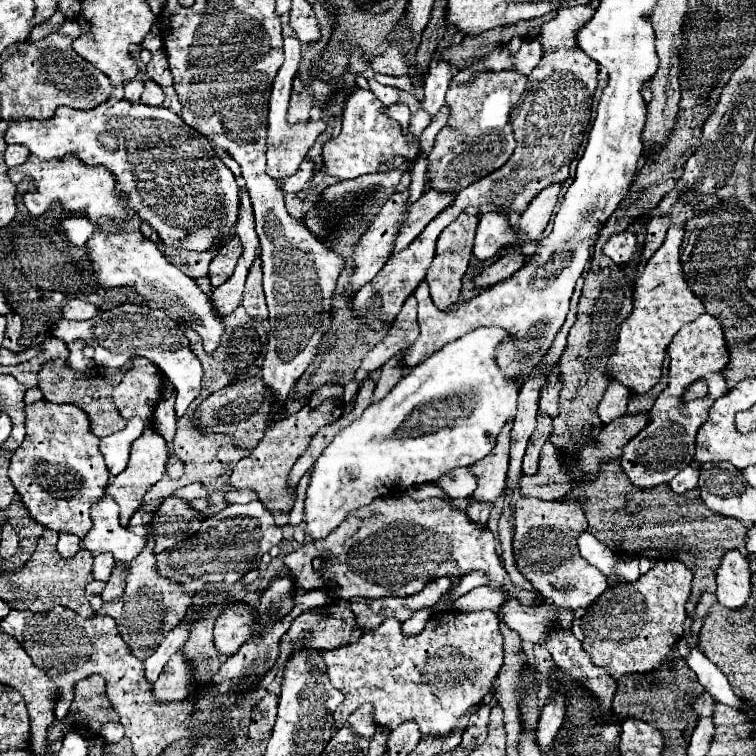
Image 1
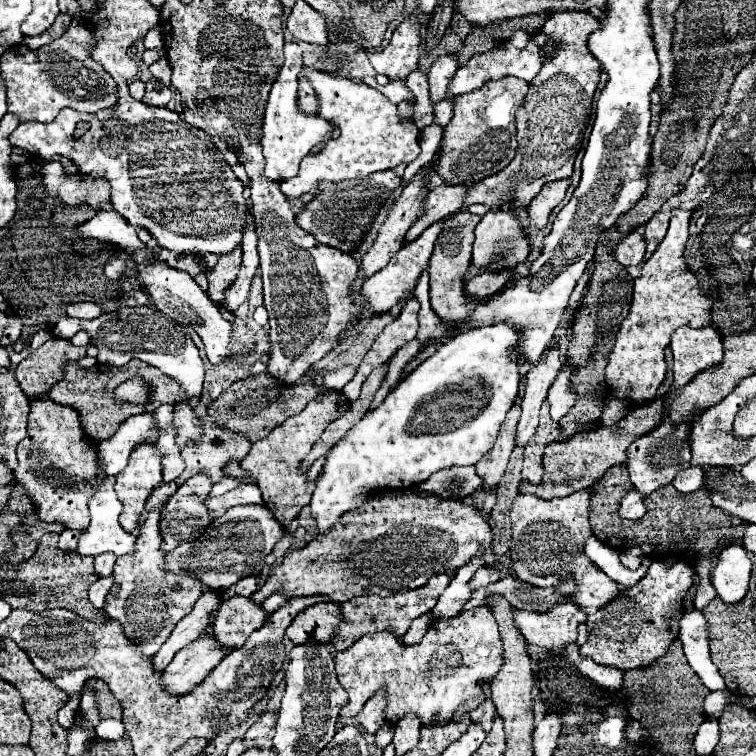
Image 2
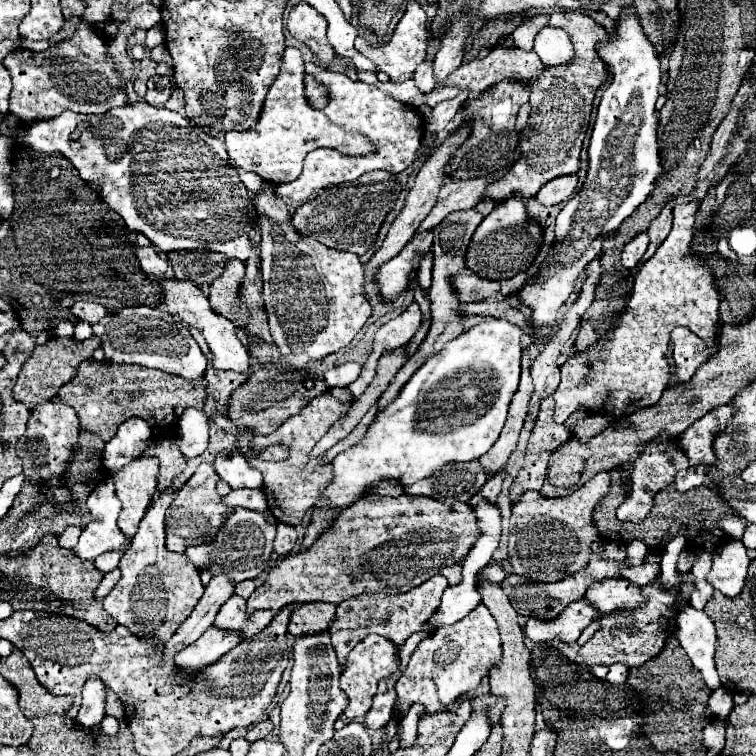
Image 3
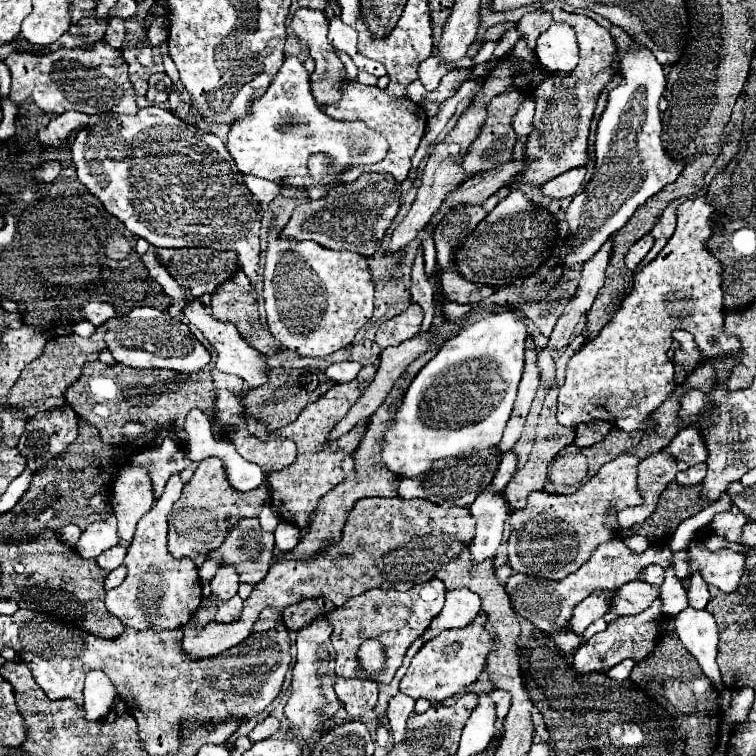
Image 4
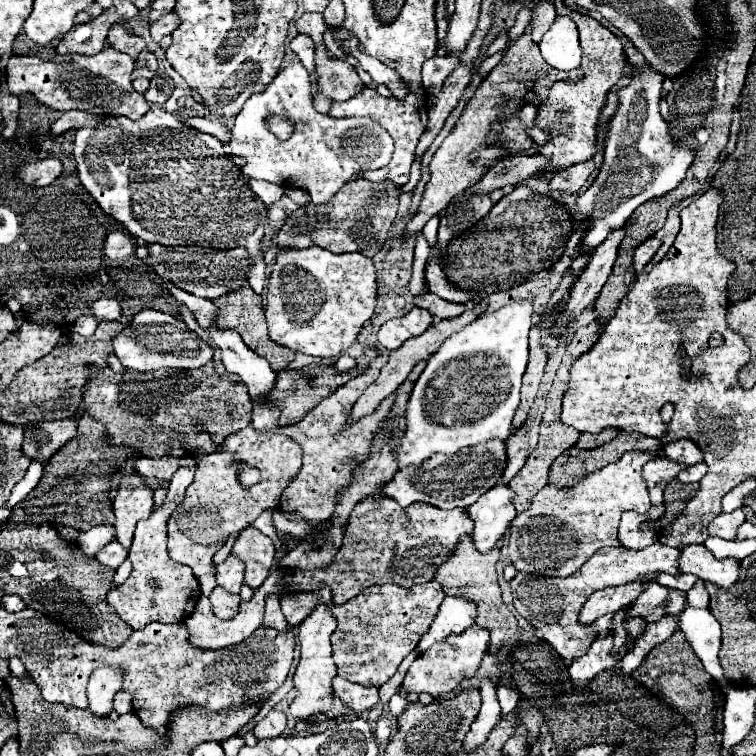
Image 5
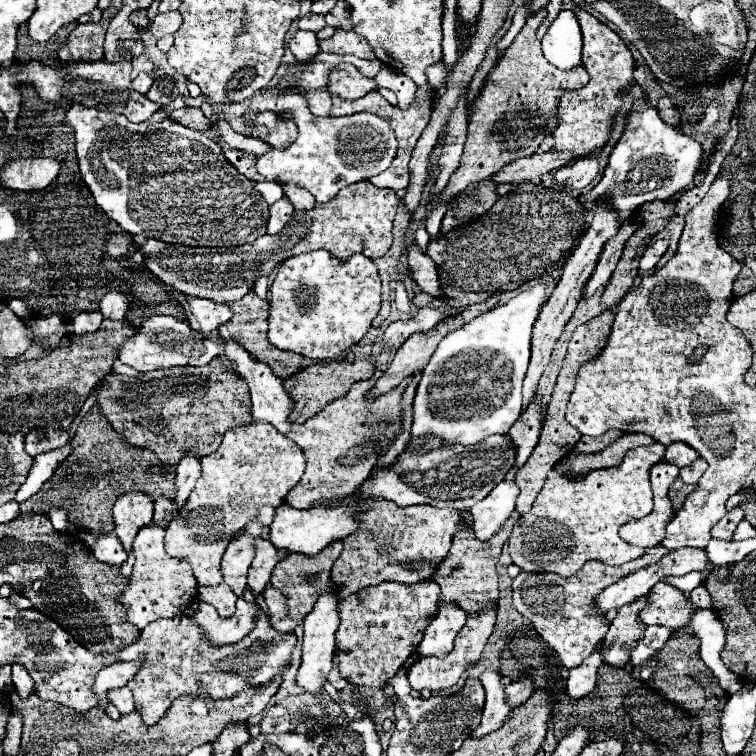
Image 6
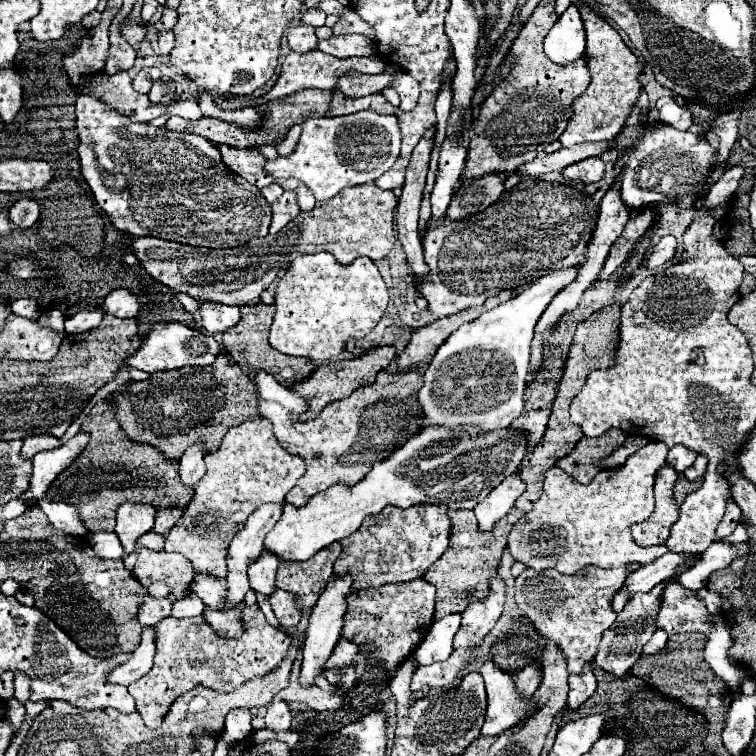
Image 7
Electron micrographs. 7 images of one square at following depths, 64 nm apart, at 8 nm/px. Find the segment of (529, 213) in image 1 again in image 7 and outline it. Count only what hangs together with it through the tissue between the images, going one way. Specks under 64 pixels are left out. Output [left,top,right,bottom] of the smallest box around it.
[562,156,604,184]

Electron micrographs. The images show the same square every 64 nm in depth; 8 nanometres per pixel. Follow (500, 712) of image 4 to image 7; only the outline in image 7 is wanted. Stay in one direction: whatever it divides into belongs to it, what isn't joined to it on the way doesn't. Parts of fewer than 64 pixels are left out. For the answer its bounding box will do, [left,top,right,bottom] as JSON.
[514,664,540,700]

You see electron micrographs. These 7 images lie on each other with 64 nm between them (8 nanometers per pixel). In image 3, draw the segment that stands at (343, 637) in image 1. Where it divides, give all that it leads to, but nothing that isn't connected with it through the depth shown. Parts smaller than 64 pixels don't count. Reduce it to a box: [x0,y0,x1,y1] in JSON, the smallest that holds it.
[288,602,336,638]

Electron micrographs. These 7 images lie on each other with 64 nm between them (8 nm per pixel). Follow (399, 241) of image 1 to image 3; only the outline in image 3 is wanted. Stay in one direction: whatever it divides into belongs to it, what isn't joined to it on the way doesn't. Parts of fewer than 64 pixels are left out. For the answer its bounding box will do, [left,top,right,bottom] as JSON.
[416,176,492,234]

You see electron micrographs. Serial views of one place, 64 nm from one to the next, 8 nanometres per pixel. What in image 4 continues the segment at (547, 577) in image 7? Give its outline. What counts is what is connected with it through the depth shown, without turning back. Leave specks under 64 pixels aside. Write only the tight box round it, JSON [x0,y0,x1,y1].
[506,538,690,654]

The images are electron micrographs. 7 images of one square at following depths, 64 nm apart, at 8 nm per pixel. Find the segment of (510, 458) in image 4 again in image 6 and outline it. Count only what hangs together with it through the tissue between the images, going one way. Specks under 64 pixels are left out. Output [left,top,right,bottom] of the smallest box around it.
[508,400,540,476]

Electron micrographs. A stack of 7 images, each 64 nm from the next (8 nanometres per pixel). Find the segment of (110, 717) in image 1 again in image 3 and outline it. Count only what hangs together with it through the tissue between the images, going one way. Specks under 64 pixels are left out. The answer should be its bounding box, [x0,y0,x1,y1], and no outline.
[106,688,124,718]

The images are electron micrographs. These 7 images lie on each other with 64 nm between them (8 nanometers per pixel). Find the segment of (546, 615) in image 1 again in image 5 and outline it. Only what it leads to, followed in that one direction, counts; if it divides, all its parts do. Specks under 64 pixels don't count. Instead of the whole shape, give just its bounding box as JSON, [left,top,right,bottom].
[580,574,656,624]

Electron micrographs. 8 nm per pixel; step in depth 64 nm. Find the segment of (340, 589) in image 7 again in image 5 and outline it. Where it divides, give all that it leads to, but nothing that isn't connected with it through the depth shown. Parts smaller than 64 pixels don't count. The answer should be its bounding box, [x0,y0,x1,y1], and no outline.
[286,604,336,722]

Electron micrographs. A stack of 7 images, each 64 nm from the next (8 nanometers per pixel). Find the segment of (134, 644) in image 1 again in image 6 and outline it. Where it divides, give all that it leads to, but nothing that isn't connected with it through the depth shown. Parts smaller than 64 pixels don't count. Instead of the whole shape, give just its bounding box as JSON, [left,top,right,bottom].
[116,454,200,630]

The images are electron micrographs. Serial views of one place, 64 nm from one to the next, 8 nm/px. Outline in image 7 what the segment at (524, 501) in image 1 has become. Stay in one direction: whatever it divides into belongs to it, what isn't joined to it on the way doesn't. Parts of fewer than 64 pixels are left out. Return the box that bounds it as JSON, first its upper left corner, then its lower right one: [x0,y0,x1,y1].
[508,442,710,634]

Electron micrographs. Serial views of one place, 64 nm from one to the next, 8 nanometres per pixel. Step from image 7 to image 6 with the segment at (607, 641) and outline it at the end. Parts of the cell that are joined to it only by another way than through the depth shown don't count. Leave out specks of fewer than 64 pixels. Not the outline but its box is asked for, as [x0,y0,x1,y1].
[602,598,646,666]

